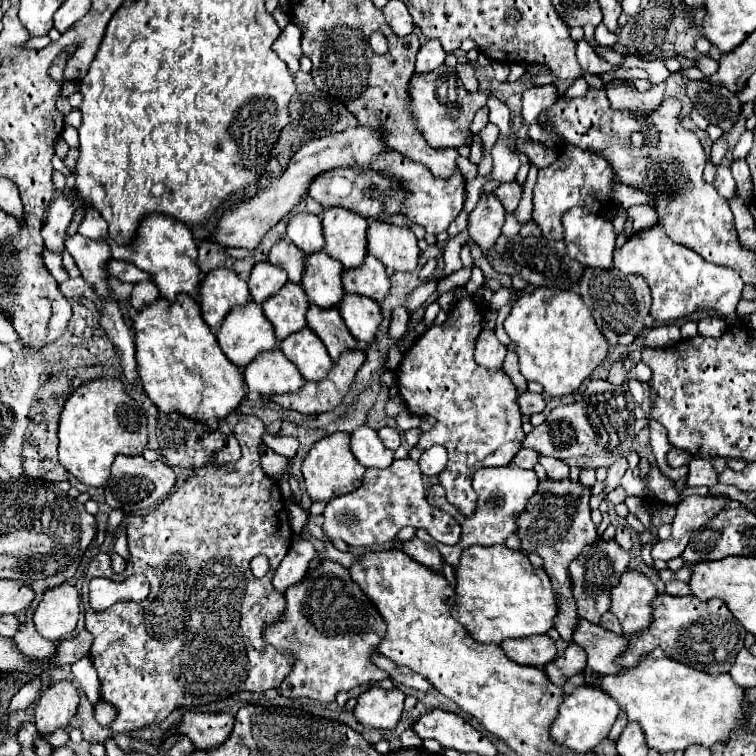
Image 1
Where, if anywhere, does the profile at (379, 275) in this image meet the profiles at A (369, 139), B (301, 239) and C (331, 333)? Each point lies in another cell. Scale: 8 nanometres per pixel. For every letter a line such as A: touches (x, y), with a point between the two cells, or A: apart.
A: apart
B: apart
C: apart

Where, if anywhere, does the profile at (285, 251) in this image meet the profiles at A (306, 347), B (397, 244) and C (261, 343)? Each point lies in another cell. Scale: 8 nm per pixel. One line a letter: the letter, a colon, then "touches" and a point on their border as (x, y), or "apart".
A: apart
B: apart
C: apart

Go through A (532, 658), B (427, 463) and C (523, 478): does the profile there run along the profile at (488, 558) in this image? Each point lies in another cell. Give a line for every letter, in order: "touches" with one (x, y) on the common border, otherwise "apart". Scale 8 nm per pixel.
A: touches (523, 637)
B: apart
C: touches (475, 545)

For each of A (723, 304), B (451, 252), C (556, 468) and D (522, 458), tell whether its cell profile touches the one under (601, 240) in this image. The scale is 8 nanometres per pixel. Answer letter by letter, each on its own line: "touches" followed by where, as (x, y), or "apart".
A: touches (612, 257)
B: apart
C: apart
D: apart

